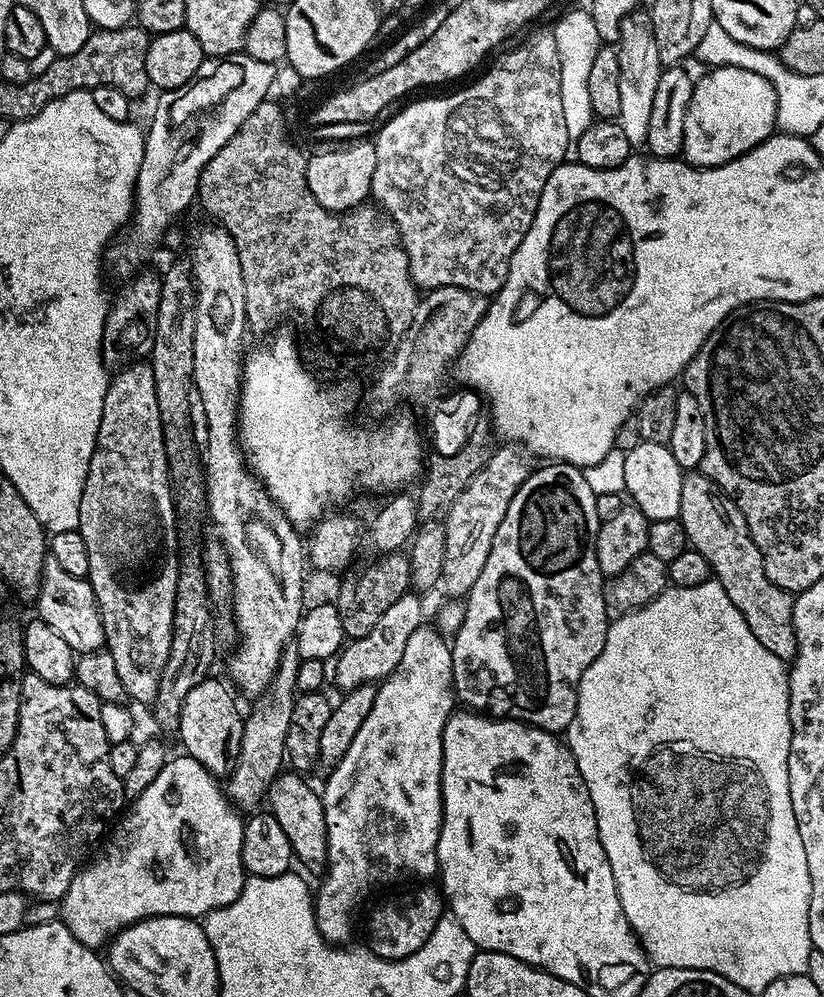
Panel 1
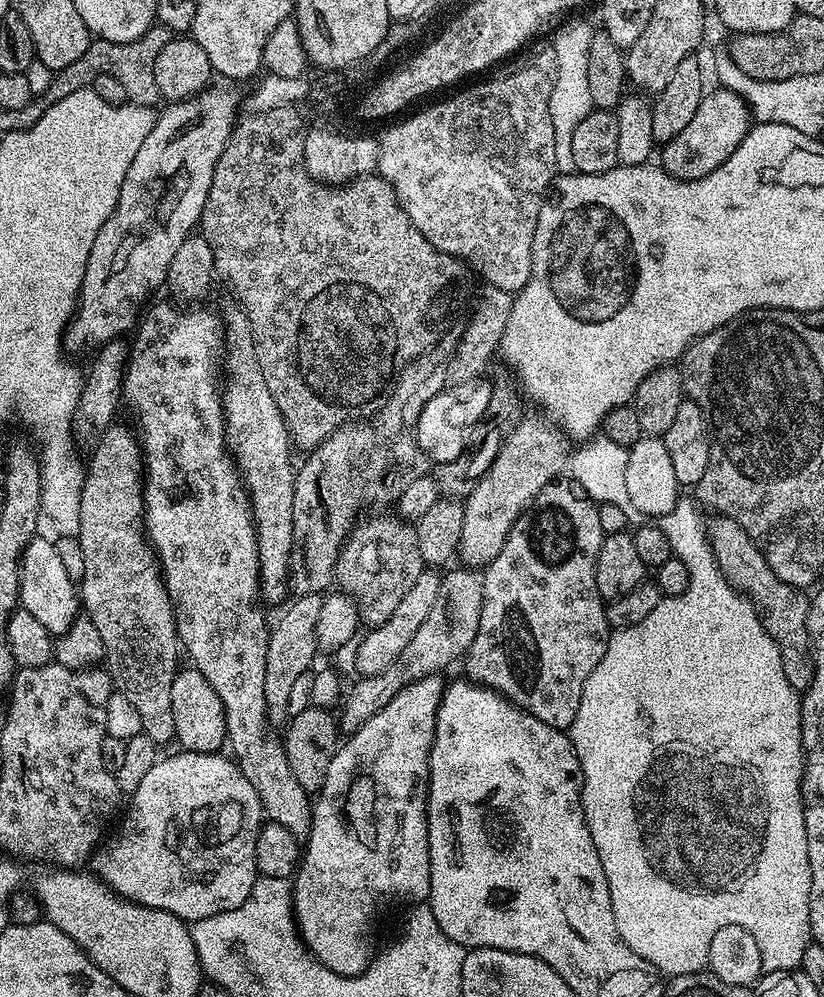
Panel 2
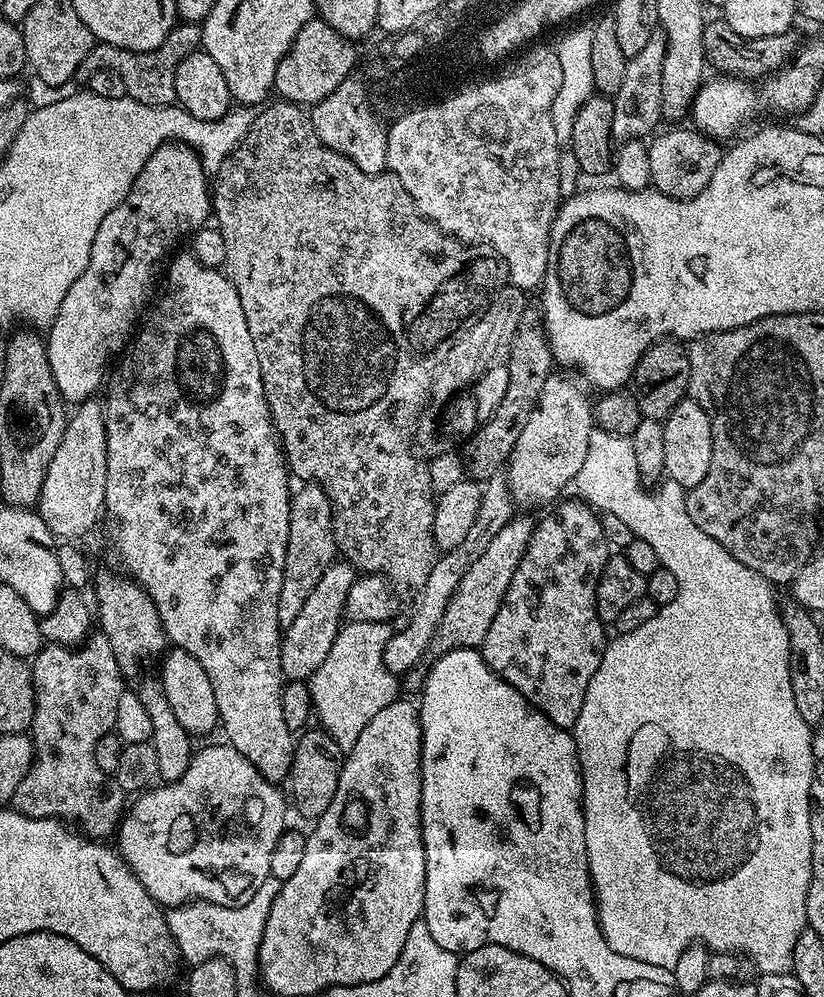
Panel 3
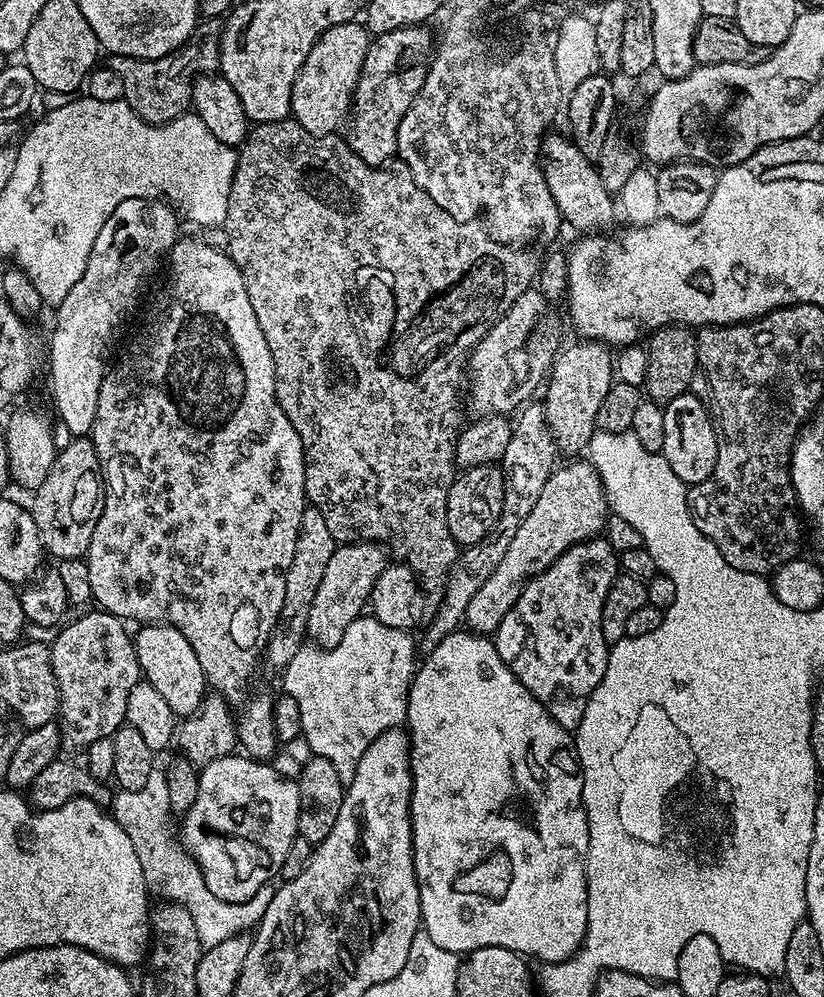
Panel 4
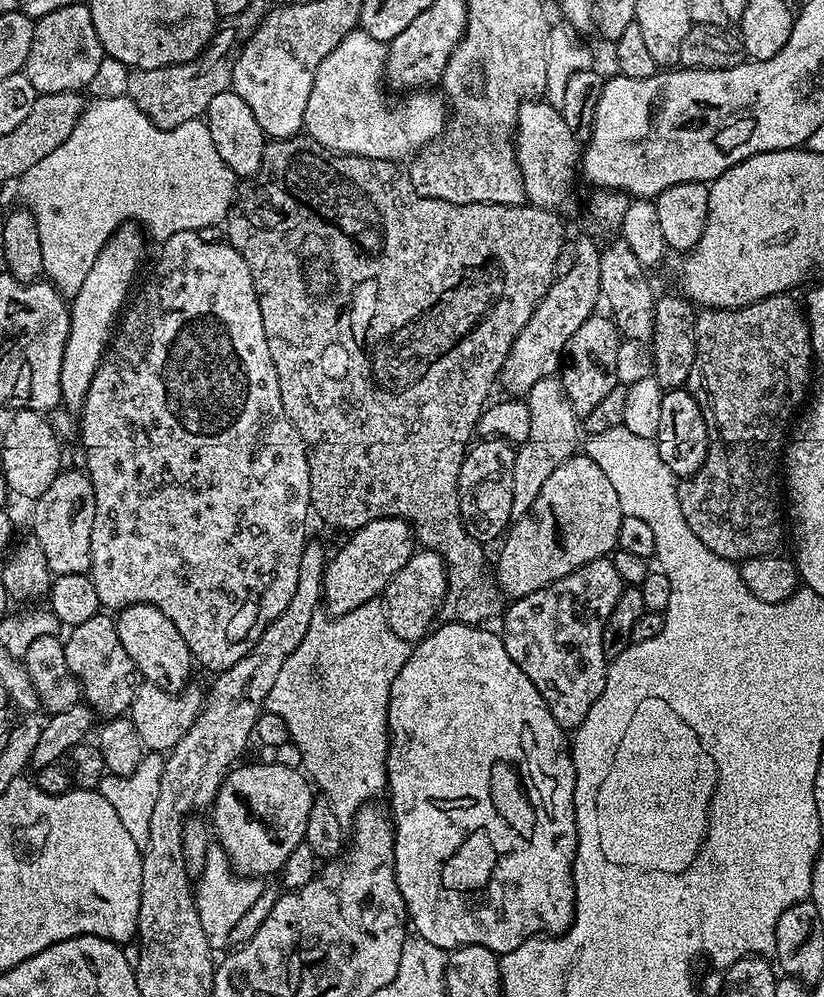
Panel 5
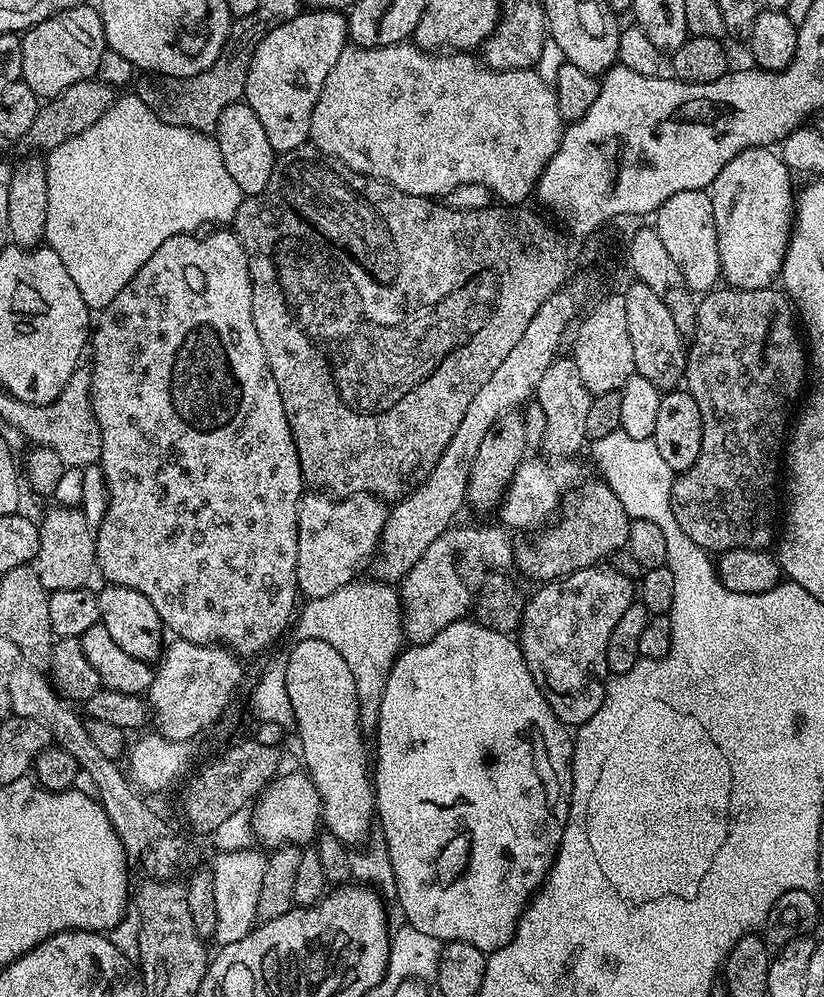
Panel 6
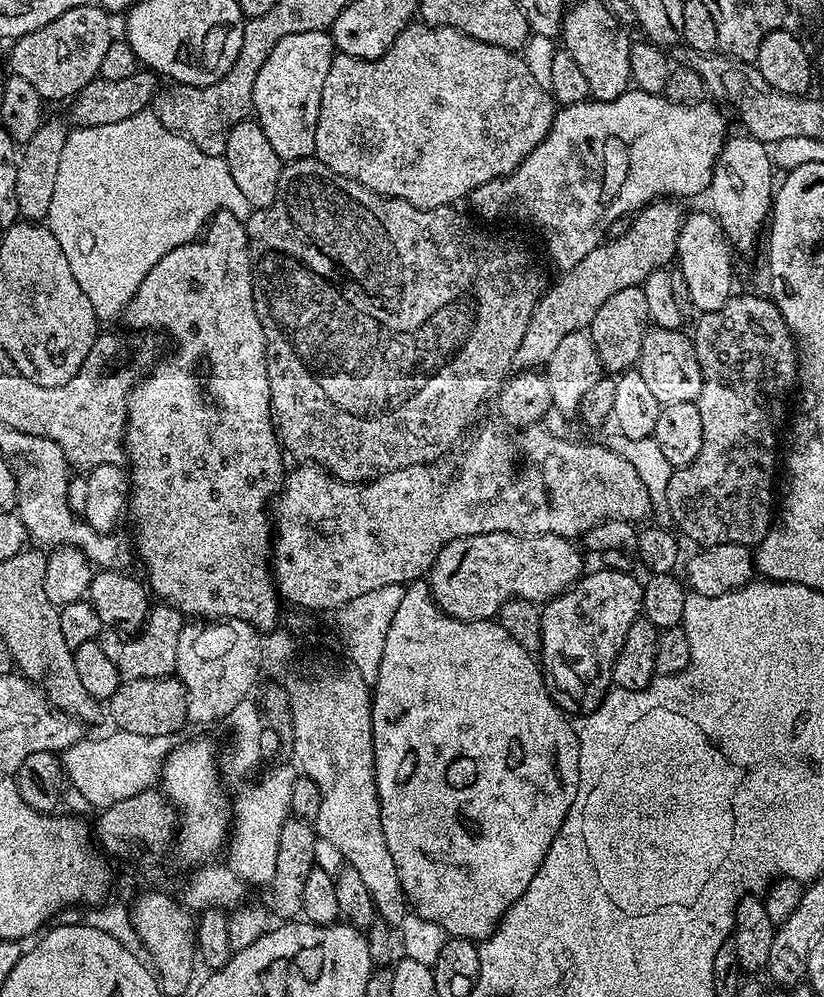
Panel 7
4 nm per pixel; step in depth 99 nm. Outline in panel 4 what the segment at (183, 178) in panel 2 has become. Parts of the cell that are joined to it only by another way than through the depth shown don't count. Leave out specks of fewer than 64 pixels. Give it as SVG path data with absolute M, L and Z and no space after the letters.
M135 196L126 202L122 202L122 206L118 206L114 210L114 214L110 214L110 218L106 218L106 223L102 225L102 230L98 230L98 238L94 238L94 250L90 250L90 262L86 262L86 270L82 270L82 278L78 278L78 282L74 282L74 287L70 290L70 294L66 294L66 298L62 298L62 302L55 305L56 312L56 329L52 332L52 345L48 348L48 360L52 365L48 368L48 376L52 379L52 404L56 407L56 416L64 423L64 428L72 438L84 438L91 433L94 426L94 413L98 410L98 390L102 390L102 382L104 381L104 373L106 371L106 363L104 359L108 356L108 343L112 340L112 335L120 328L120 323L128 316L128 311L136 304L136 299L140 296L140 291L144 288L144 283L151 278L156 272L156 267L161 267L162 261L171 252L172 247L176 244L178 233L176 233L176 212L177 209L168 202L153 202L148 198Z

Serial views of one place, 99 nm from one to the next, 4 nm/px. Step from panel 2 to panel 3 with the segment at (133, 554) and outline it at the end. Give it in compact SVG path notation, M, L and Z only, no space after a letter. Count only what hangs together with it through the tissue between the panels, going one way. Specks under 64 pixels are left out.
M104 572L99 576L100 573L94 580L94 612L98 617L99 631L110 638L110 647L114 650L114 658L118 658L118 670L122 670L125 685L134 694L138 694L138 699L150 717L150 743L157 755L159 779L165 783L178 781L192 761L194 745L188 732L179 725L170 702L166 702L166 694L160 681L161 657L170 644L164 634L160 615L146 590L139 584L128 578L119 580L112 572Z

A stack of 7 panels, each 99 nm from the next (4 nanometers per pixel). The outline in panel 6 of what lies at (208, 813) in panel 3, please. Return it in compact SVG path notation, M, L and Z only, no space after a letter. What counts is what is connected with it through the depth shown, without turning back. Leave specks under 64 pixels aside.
M307 771L277 775L267 788L260 792L254 807L251 809L252 835L257 841L265 844L265 849L280 848L283 844L308 846L317 839L318 808L314 803L312 779Z

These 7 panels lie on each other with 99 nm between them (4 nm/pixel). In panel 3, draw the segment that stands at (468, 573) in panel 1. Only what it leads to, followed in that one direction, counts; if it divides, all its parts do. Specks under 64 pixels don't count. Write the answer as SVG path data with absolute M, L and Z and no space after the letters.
M553 374L546 386L542 386L542 394L508 458L508 491L517 505L551 505L561 495L559 492L575 481L582 462L586 462L586 450L590 450L590 434L594 430L594 404L591 399L588 401L585 385L575 375L564 375L568 376Z

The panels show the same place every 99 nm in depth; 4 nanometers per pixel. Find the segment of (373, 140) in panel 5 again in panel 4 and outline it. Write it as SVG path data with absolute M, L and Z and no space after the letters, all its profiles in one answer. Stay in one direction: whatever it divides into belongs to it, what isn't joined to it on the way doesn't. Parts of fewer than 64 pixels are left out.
M363 23L330 26L314 42L306 62L298 70L292 87L291 119L297 120L310 134L330 136L349 119L352 95L356 93L358 74L366 58L370 32Z

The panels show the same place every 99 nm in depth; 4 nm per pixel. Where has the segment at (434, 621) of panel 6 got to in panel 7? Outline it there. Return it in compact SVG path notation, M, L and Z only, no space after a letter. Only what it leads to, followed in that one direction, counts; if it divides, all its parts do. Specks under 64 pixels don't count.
M495 532L458 538L442 546L438 558L427 573L426 583L432 591L436 607L446 615L455 620L492 620L499 617L500 607L507 600L547 602L572 587L585 571L584 560L572 544L575 543L569 537L558 534L515 536L509 532Z

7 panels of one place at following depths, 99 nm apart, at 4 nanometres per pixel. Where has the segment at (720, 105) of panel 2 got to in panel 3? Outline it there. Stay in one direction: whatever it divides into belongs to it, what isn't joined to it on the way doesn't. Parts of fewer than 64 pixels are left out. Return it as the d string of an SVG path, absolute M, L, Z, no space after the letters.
M676 126L673 132L664 132L660 137L657 138L656 141L651 141L648 144L648 153L650 154L650 174L652 175L651 187L655 189L655 191L661 192L662 194L666 194L667 196L678 196L681 198L691 198L696 196L704 189L705 186L710 182L710 178L714 178L714 170L718 170L718 166L720 165L720 158L722 155L722 148L717 141L713 140L710 136L705 136L703 132L697 130L695 127L687 126L688 128L680 128L684 126Z

